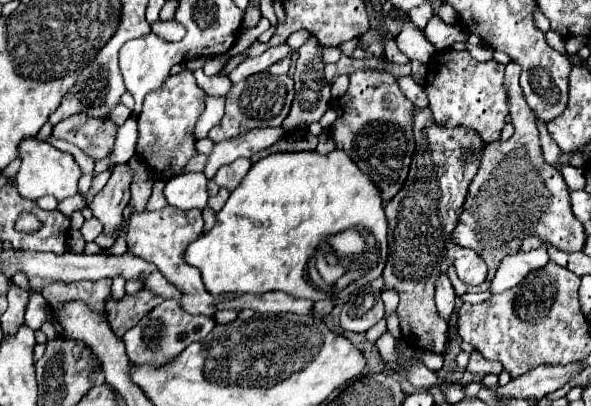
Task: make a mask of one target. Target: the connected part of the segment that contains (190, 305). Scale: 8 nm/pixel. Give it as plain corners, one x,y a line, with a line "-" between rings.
165,206
155,212
133,212
129,218
129,226
125,232
127,252
131,252
137,258
143,258
151,264
155,264
161,274
181,292
181,308
185,308
189,314
209,314
215,316
215,300
207,294
201,282
201,274
197,268
189,266
183,260
183,250
189,242
193,242
203,232
203,218
201,210
177,210
173,206

